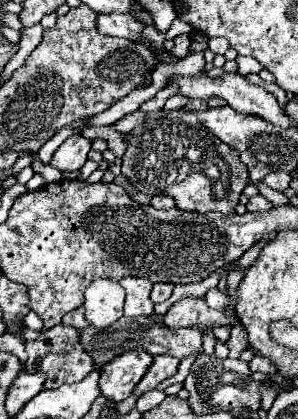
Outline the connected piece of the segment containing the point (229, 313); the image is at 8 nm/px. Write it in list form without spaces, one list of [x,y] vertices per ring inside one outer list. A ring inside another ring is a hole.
[[[245,269],[230,272],[227,278],[229,288],[228,297],[231,302],[228,309],[218,311],[207,308],[205,298],[195,298],[187,296],[177,300],[165,314],[163,314],[163,324],[171,328],[181,328],[181,326],[199,326],[199,328],[213,328],[215,324],[225,324],[234,326],[239,324],[236,316],[235,306],[237,304],[237,288]]]

